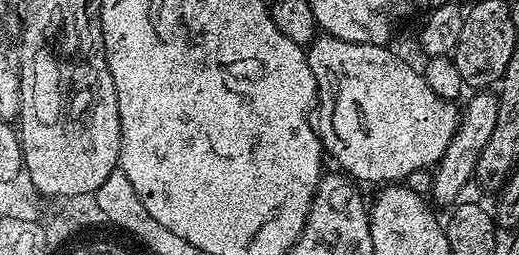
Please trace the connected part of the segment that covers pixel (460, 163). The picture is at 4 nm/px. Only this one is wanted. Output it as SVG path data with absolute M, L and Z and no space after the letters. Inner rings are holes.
M475 91L470 95L471 98L469 98L470 96L466 98L467 106L465 104L462 106L457 131L453 135L449 147L445 147L445 155L433 169L430 196L436 197L443 205L449 204L448 206L450 206L460 200L459 192L466 187L470 177L476 176L479 160L485 151L485 143L489 143L489 138L493 136L493 131L497 127L498 96L491 91Z

